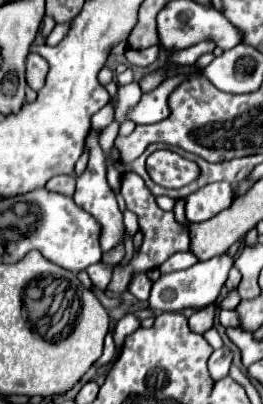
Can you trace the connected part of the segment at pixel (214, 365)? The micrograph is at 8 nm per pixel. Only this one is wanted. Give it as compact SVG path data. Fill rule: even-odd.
M223 346L223 348L215 350L211 354L211 358L209 358L209 372L211 372L213 380L225 378L229 374L231 364L233 364L233 352L231 352L231 348Z

